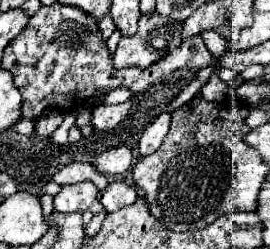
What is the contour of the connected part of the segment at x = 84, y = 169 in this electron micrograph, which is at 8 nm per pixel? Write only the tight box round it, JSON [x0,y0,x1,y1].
[53,163,107,189]

